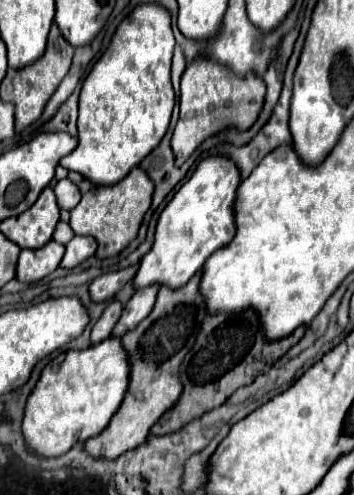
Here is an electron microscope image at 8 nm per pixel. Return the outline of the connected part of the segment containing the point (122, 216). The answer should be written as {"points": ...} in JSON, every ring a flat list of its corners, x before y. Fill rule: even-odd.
{"points":[[139,166,131,170,129,176,125,176,115,186,93,186,87,178,81,178,77,172,69,172,69,178,79,186,81,190,81,202,71,210,71,228,75,234,81,236,93,236,99,244,97,256,99,258,111,258,117,256,131,240,135,240,139,224,145,216,145,212,151,206,153,196,153,182,147,178,147,172]]}

